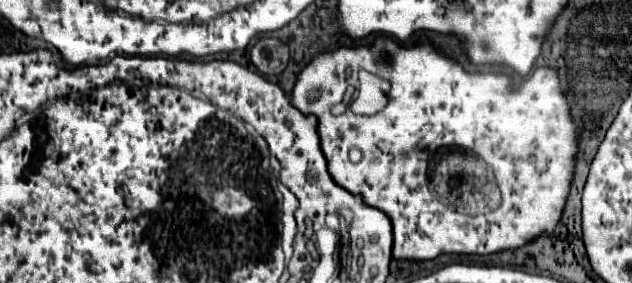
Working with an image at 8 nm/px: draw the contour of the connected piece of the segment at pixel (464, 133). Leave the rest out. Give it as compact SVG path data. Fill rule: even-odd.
M377 39L373 47L341 47L333 53L315 57L301 71L291 101L301 113L317 115L321 149L327 157L331 177L347 191L361 193L367 205L373 205L391 217L395 259L425 261L435 259L441 253L489 255L501 249L517 249L543 231L553 231L561 219L577 155L577 131L569 115L567 99L559 87L557 73L551 69L535 69L525 81L513 83L507 75L467 71L461 61L441 55L425 39L415 47L399 47L391 39ZM383 53L389 57L383 59ZM361 69L389 81L389 105L371 117L353 115L353 111L333 115L331 107L341 103L347 87L353 83L353 75L359 75ZM451 145L473 151L493 169L501 191L501 205L495 211L463 215L451 211L431 195L427 171L429 159L437 149Z

